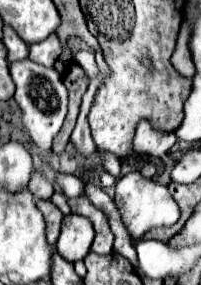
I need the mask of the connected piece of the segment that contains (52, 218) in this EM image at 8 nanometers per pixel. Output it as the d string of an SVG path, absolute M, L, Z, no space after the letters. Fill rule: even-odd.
M36 201L38 209L42 211L44 215L44 221L46 221L46 239L48 239L48 245L54 247L56 245L56 239L60 235L60 221L62 221L62 213L60 209L50 201Z

